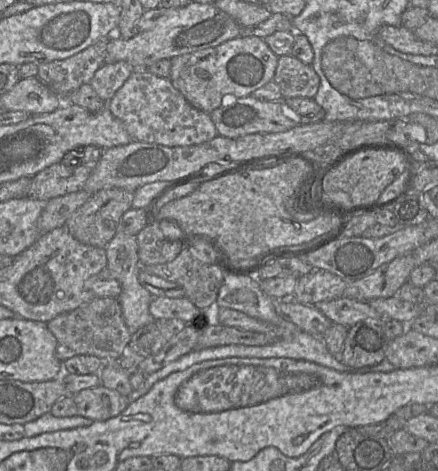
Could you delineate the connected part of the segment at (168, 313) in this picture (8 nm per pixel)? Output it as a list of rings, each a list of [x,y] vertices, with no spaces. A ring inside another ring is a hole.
[[[153,297],[149,311],[155,320],[166,319],[193,324],[208,312],[199,310],[188,298]]]

